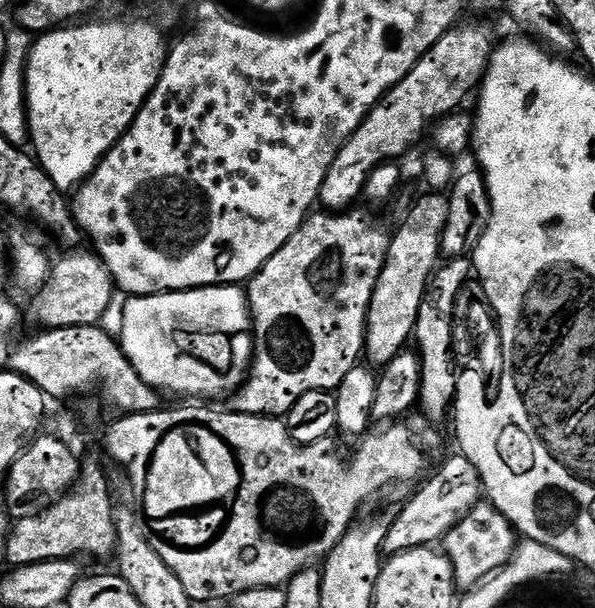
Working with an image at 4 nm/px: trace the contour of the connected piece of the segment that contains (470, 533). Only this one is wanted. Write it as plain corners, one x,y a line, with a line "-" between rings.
481,501
450,533
442,540
442,550
452,562
457,588
473,589
480,586
489,577
496,575
501,568
507,566
516,552
518,532
504,514
494,504

